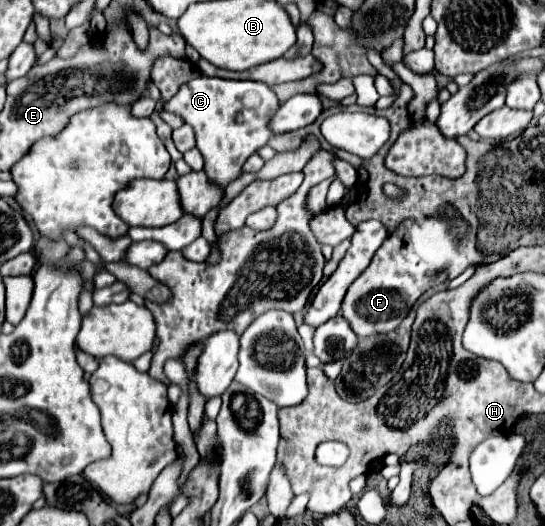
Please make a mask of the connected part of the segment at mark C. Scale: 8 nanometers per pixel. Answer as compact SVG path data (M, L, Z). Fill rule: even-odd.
M204 75L182 85L176 97L166 103L166 111L178 113L194 127L196 147L204 155L204 171L222 187L240 177L244 161L268 143L270 121L278 107L274 89L262 81L230 81ZM244 95L248 95L248 103L244 103Z

